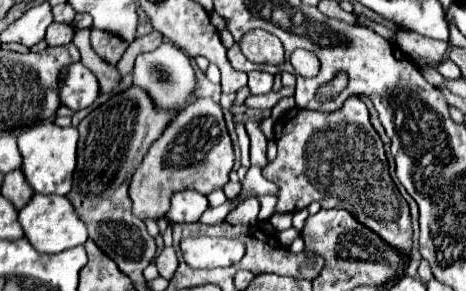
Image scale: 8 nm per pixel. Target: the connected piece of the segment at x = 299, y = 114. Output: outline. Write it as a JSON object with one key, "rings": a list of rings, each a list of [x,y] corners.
{"rings":[[[350,96],[344,106],[332,114],[294,106],[280,116],[274,132],[278,156],[262,170],[266,180],[280,186],[274,214],[296,212],[310,202],[318,202],[322,208],[344,208],[388,240],[388,244],[410,254],[410,208],[390,178],[382,140],[370,124],[366,104],[358,96]]]}

